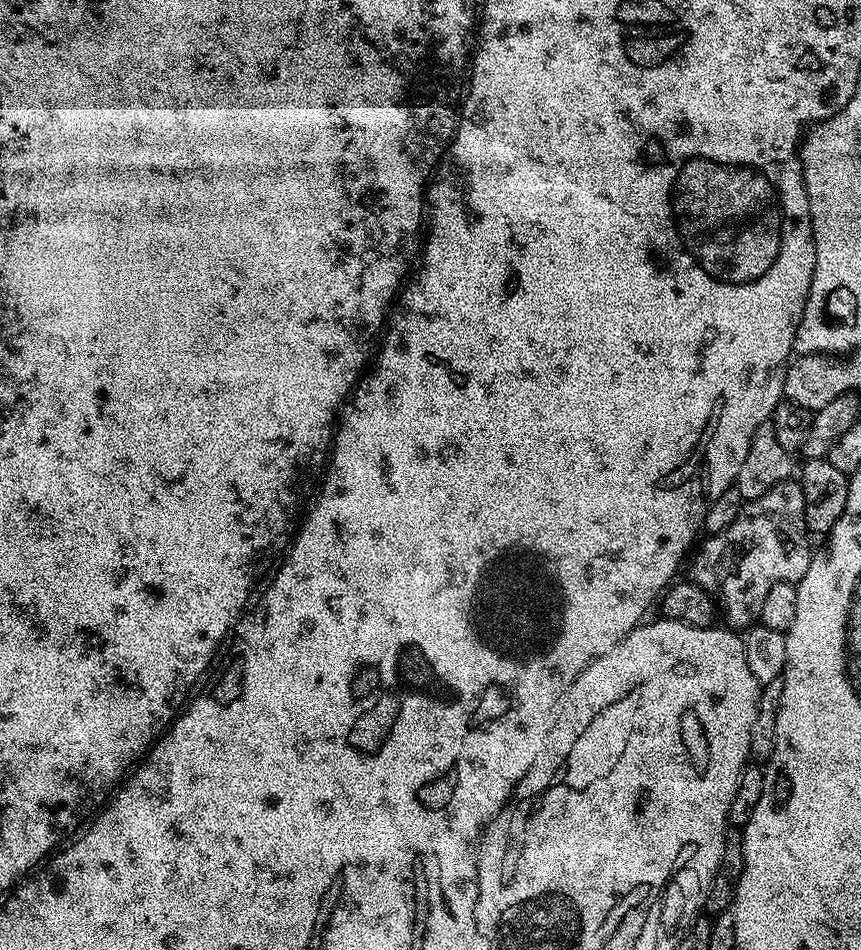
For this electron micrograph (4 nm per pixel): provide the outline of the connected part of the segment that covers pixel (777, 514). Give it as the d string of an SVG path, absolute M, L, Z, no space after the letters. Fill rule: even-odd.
M786 479L766 490L762 498L747 501L741 507L738 518L734 518L734 522L730 522L726 530L705 535L699 541L698 547L690 556L691 583L708 592L718 605L719 615L720 612L724 615L723 623L727 627L733 630L747 630L759 621L762 602L766 602L766 594L770 594L773 586L778 586L778 582L796 584L804 577L814 555L814 548L808 545L808 539L810 533L804 525L802 490L795 479Z

